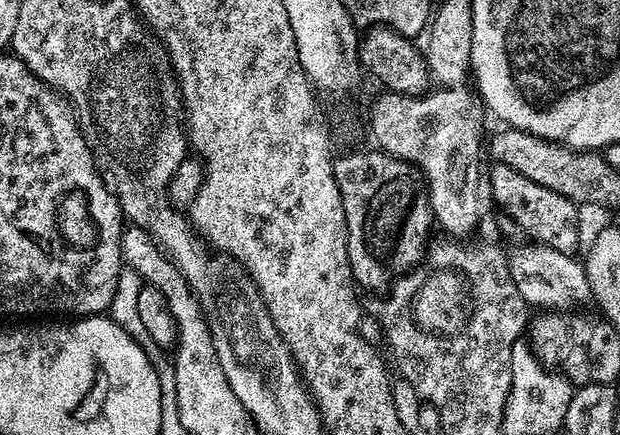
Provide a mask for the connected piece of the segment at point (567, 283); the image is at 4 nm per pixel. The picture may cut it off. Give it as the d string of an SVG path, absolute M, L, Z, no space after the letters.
M542 244L519 246L509 254L511 275L517 284L517 292L521 292L528 307L539 308L579 308L592 301L591 285L587 279L587 271L578 257L557 252L557 248L549 248Z

